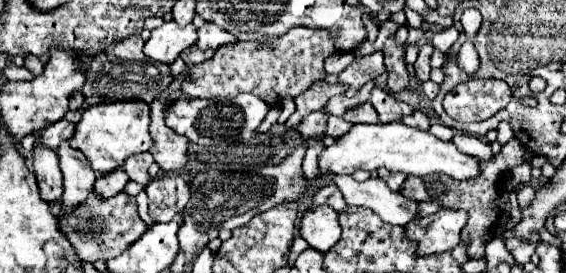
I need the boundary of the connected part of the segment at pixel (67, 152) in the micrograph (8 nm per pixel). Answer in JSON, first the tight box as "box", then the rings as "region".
{"box":[57,139,97,213],"region":[[[69,139],[61,141],[57,149],[59,161],[61,161],[61,171],[63,171],[63,213],[69,209],[75,209],[79,203],[87,199],[89,189],[93,187],[97,175],[93,173],[89,159],[79,151],[69,145]]]}

